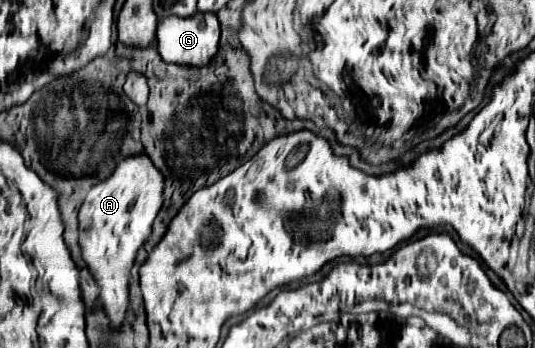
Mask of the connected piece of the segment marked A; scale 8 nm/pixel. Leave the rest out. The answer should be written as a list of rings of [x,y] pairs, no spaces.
[[[135,154],[121,160],[115,172],[95,184],[79,210],[79,242],[83,260],[93,276],[111,326],[121,326],[129,306],[129,276],[137,250],[151,234],[151,224],[163,204],[163,174],[147,156]]]

